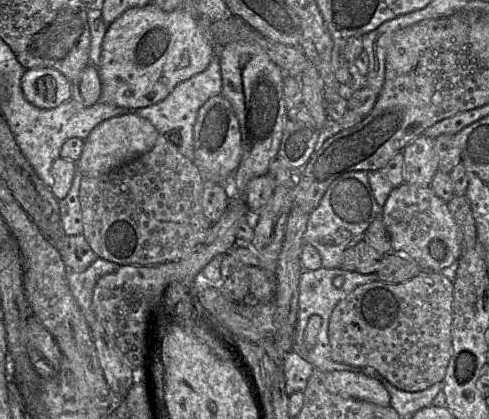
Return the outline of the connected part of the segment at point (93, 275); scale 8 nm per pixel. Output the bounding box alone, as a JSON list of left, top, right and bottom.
[67,258,120,311]

